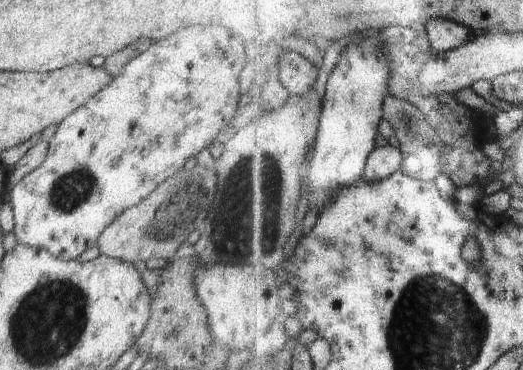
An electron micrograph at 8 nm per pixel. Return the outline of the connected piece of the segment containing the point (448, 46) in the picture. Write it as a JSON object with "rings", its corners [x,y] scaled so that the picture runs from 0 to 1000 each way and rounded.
{"rings":[[[834,51],[830,65],[818,68],[816,89],[824,124],[841,141],[878,132],[908,97],[899,73],[864,51]]]}

